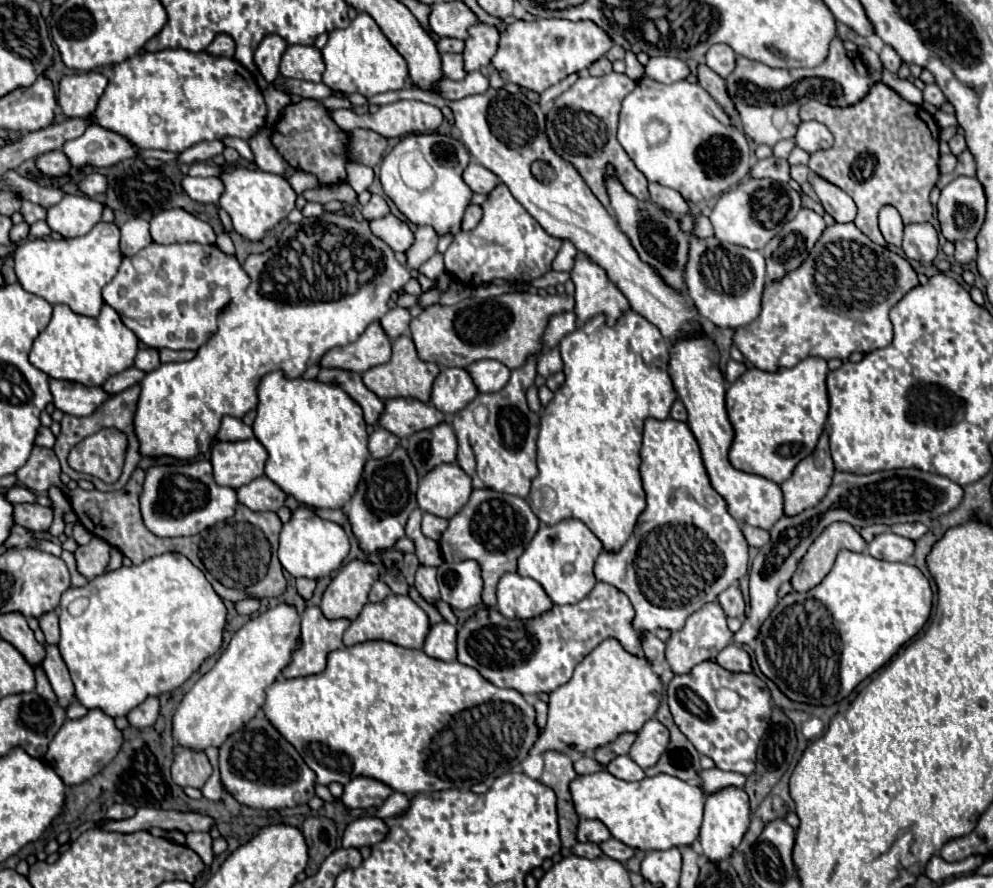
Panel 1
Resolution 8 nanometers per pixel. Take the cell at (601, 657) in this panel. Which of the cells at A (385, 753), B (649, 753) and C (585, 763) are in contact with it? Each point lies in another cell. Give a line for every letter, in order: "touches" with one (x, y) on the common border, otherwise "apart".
A: touches (534, 744)
B: touches (644, 724)
C: touches (584, 754)

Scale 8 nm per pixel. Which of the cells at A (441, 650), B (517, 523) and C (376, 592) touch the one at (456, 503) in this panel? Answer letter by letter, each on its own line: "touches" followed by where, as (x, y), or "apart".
A: apart
B: touches (463, 505)
C: apart

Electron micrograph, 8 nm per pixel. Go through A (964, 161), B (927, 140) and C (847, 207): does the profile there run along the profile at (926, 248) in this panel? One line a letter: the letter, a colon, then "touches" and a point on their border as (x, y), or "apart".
A: apart
B: touches (916, 223)
C: apart

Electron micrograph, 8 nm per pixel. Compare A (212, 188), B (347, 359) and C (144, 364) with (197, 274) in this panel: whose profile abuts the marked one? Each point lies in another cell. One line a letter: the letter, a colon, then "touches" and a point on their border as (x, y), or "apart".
A: apart
B: apart
C: touches (152, 347)

